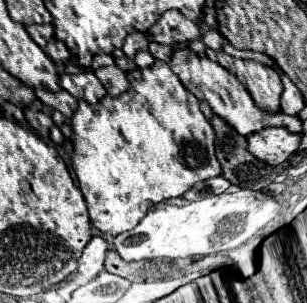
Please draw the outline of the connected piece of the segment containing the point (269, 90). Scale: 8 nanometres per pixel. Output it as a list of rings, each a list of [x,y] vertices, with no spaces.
[[[206,49],[205,52],[210,60],[216,61],[242,81],[242,85],[248,89],[254,103],[262,111],[266,111],[266,113],[278,113],[280,111],[282,81],[272,67],[266,67],[258,61],[234,59],[223,50]]]

